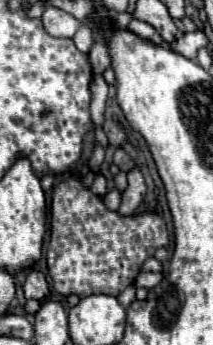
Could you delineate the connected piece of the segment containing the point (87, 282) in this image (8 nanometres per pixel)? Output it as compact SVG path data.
M74 173L68 179L52 187L52 205L50 205L50 247L48 247L48 277L52 279L52 289L62 295L88 297L94 293L120 295L128 285L132 285L148 257L154 255L158 247L168 245L168 229L160 215L152 211L142 211L138 215L120 215L110 211L102 197L94 195L84 183L82 175Z

